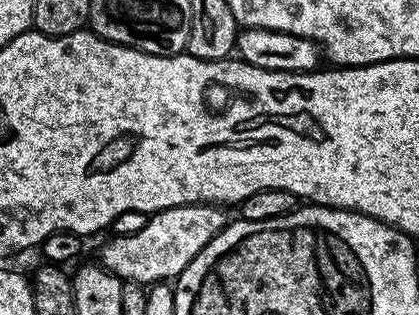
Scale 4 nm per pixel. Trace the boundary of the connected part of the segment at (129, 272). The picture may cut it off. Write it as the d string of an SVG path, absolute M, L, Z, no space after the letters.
M190 203L184 207L170 207L164 211L154 212L148 218L147 224L141 229L137 229L137 233L129 233L128 235L112 234L110 236L111 240L99 251L98 262L106 271L128 283L154 285L174 281L189 265L189 261L193 261L193 257L197 257L197 253L201 253L201 249L205 249L205 245L209 245L209 241L213 241L213 237L217 233L221 233L223 228L227 226L229 216L223 211L226 210L219 205Z

